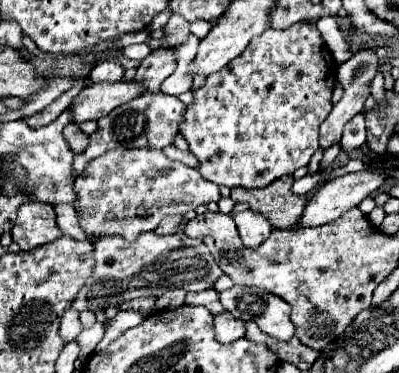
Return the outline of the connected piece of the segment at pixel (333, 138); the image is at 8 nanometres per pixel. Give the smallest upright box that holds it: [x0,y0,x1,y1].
[319,50,379,150]

